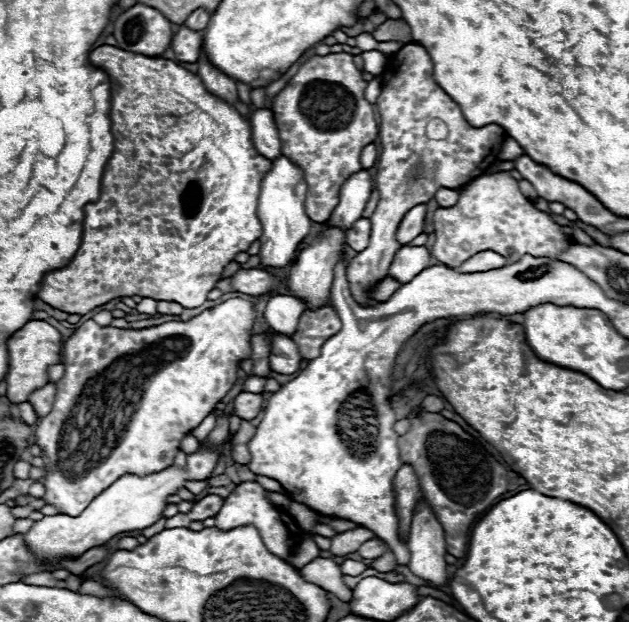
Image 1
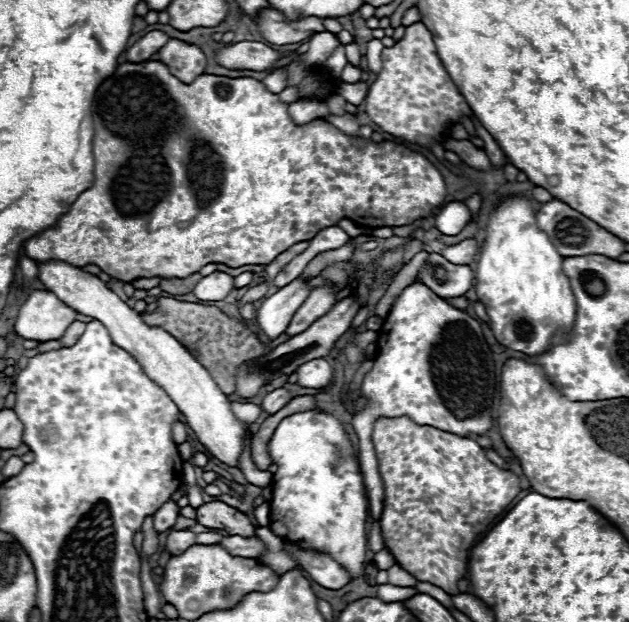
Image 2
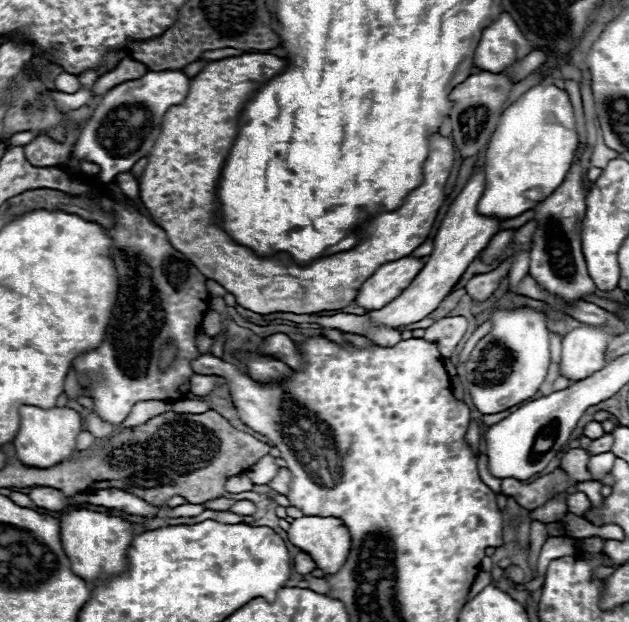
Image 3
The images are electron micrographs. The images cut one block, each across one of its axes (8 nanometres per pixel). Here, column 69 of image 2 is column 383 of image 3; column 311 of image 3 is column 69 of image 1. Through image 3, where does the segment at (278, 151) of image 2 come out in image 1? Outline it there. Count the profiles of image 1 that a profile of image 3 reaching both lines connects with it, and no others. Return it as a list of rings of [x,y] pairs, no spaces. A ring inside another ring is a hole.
[[[98,46],[88,56],[90,64],[104,70],[110,76],[110,94],[112,94],[112,106],[110,106],[110,120],[112,120],[112,136],[114,136],[114,152],[106,164],[104,176],[102,176],[102,188],[100,198],[94,204],[88,204],[84,208],[84,222],[82,222],[82,244],[76,252],[76,256],[66,264],[64,268],[56,268],[48,272],[42,280],[42,286],[38,290],[38,298],[46,304],[50,304],[56,310],[68,312],[68,314],[86,314],[94,310],[96,306],[102,306],[110,302],[112,298],[120,296],[140,296],[140,298],[154,298],[154,300],[166,300],[166,302],[178,302],[184,308],[198,308],[206,302],[208,292],[216,286],[216,282],[222,278],[222,270],[226,264],[230,264],[236,254],[246,252],[256,236],[256,200],[260,194],[260,182],[270,170],[272,162],[264,156],[260,156],[252,144],[252,128],[246,118],[242,118],[232,106],[228,106],[224,100],[216,98],[206,90],[202,80],[178,66],[172,60],[164,58],[150,58],[142,54],[132,54],[126,50],[120,50],[116,46]]]

